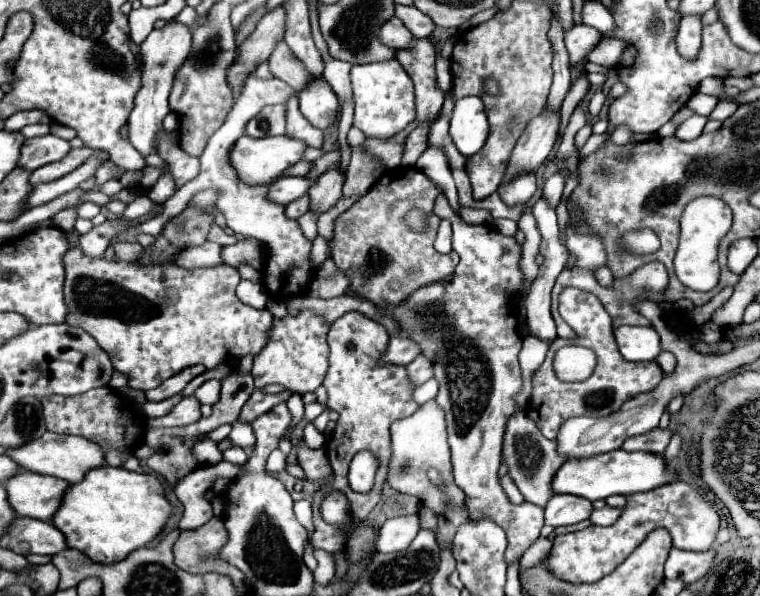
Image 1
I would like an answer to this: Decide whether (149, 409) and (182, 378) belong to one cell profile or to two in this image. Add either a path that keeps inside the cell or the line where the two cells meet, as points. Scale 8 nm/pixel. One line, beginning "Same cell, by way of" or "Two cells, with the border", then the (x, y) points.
Two cells, with the border (147, 401), (161, 402), (162, 400), (167, 400), (172, 396), (182, 393)

